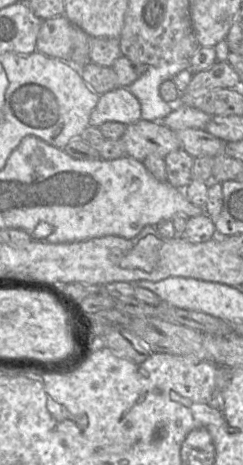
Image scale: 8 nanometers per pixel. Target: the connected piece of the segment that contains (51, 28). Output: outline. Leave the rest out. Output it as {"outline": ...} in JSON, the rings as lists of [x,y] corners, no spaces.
{"outline":[[[66,16],[43,20],[37,36],[36,51],[70,62],[72,50],[72,24]]]}

